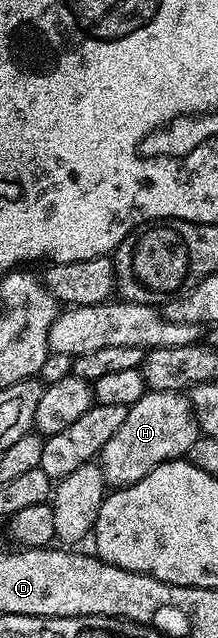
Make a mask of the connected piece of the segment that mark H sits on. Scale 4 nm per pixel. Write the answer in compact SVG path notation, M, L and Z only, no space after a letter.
M145 391L138 403L128 406L122 427L118 427L118 431L114 431L114 436L110 438L110 443L102 447L98 464L109 486L133 485L138 483L138 479L150 475L154 467L183 458L194 445L194 439L201 436L192 402L183 392Z

